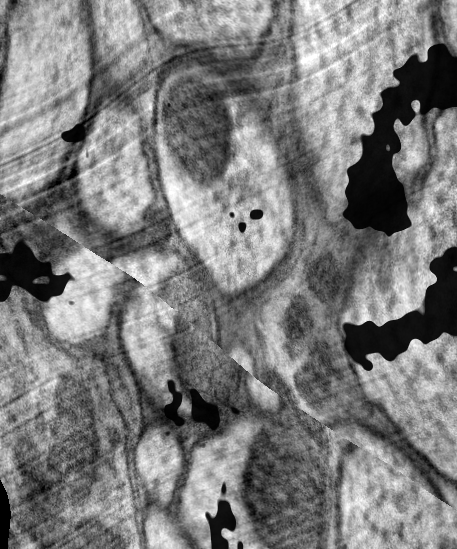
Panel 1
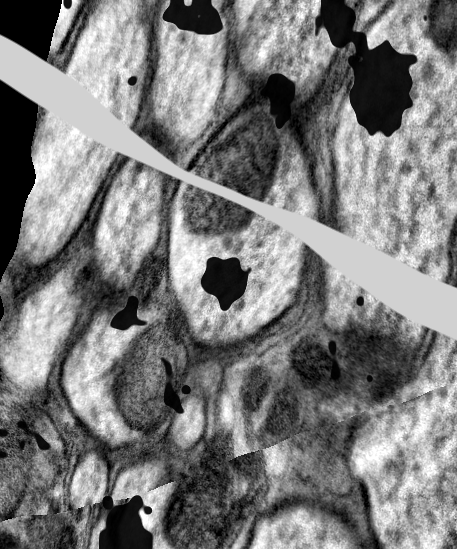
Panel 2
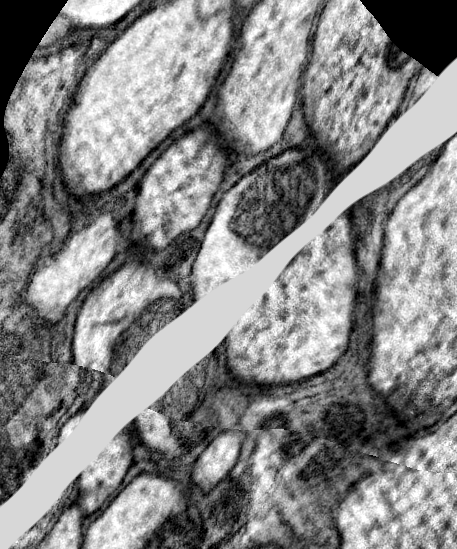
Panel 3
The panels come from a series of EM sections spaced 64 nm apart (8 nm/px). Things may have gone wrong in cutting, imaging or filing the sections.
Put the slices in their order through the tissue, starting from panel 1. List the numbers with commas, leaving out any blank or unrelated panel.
1, 2, 3

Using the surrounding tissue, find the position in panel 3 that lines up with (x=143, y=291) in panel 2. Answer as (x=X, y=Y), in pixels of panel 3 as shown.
(x=171, y=258)

